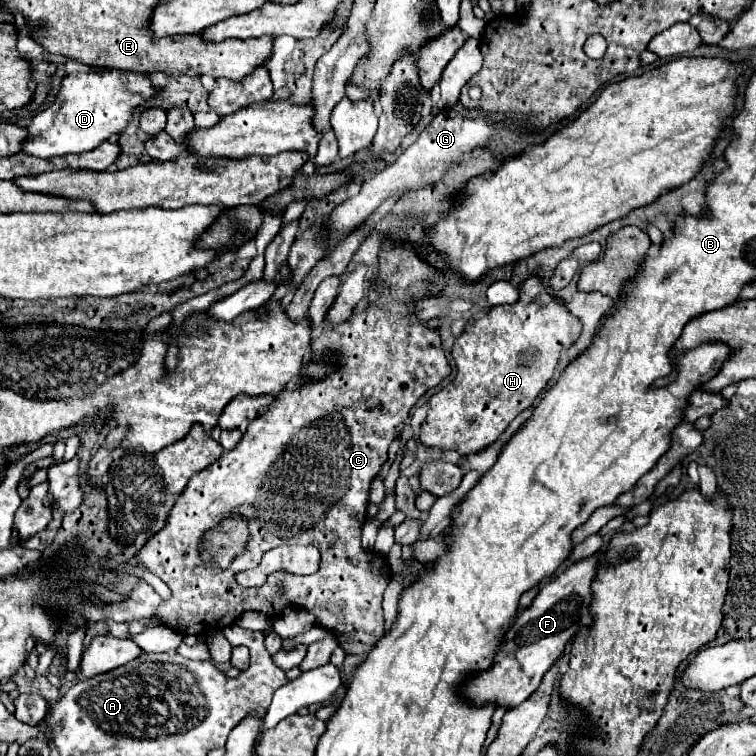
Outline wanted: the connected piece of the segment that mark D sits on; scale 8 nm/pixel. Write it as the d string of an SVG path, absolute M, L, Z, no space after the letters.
M89 71L75 73L63 79L57 101L37 113L27 127L31 139L23 143L23 151L35 157L57 157L69 153L85 153L99 147L111 135L121 135L131 119L131 113L147 99L157 97L157 87L145 75L123 71Z

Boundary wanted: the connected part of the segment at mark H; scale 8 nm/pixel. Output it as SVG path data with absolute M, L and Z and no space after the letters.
M529 277L521 287L517 303L491 307L487 317L477 319L475 325L467 327L465 333L455 339L451 355L457 365L457 377L429 399L429 411L425 421L421 423L419 443L427 447L439 447L441 451L453 449L459 455L479 453L491 443L495 443L499 435L507 429L507 425L515 419L515 415L533 405L537 395L553 379L561 351L573 345L579 339L579 335L581 335L581 321L573 317L561 301L553 299L545 291L539 277Z

